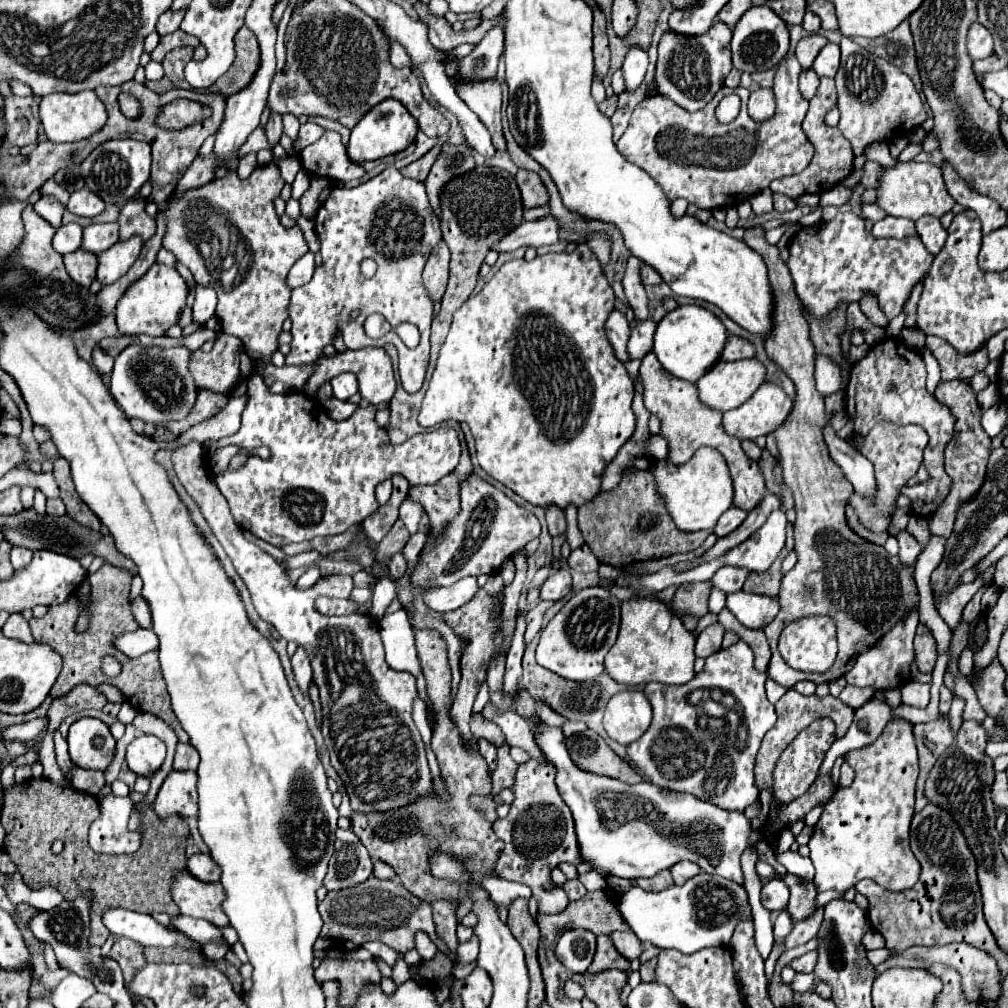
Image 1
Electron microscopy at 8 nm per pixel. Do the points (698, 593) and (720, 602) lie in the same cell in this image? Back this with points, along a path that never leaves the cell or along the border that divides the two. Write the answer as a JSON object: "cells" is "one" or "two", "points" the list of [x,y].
{"cells":"two","points":[[709,611],[708,598],[710,595],[711,583]]}

